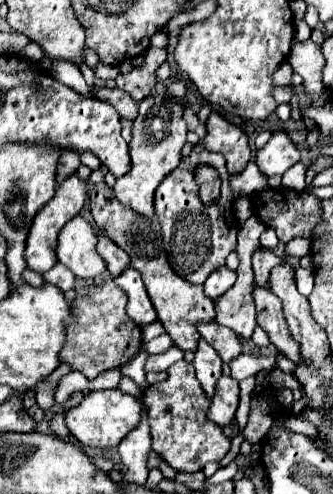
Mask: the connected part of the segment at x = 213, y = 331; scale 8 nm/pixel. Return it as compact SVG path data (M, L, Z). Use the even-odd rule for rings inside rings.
M215 320L213 322L199 322L197 332L201 338L217 350L223 362L231 362L241 354L241 342L233 330L227 330L227 326L219 326Z

